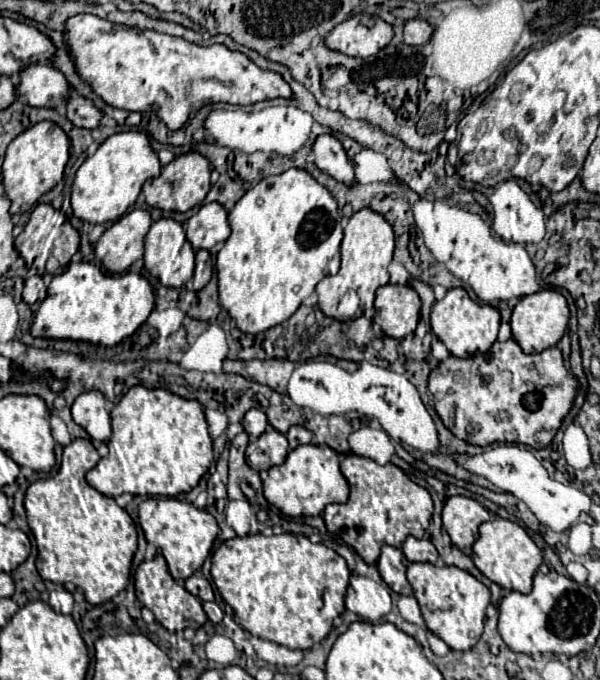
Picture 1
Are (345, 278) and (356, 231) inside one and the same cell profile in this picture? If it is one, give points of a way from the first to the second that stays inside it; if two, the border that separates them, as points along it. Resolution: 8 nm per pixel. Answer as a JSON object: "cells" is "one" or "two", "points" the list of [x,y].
{"cells":"one","points":[[353,269]]}

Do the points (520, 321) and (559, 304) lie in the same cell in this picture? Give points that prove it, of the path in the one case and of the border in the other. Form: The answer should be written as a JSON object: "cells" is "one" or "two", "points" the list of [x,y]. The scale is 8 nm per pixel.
{"cells":"one","points":[[542,312]]}

